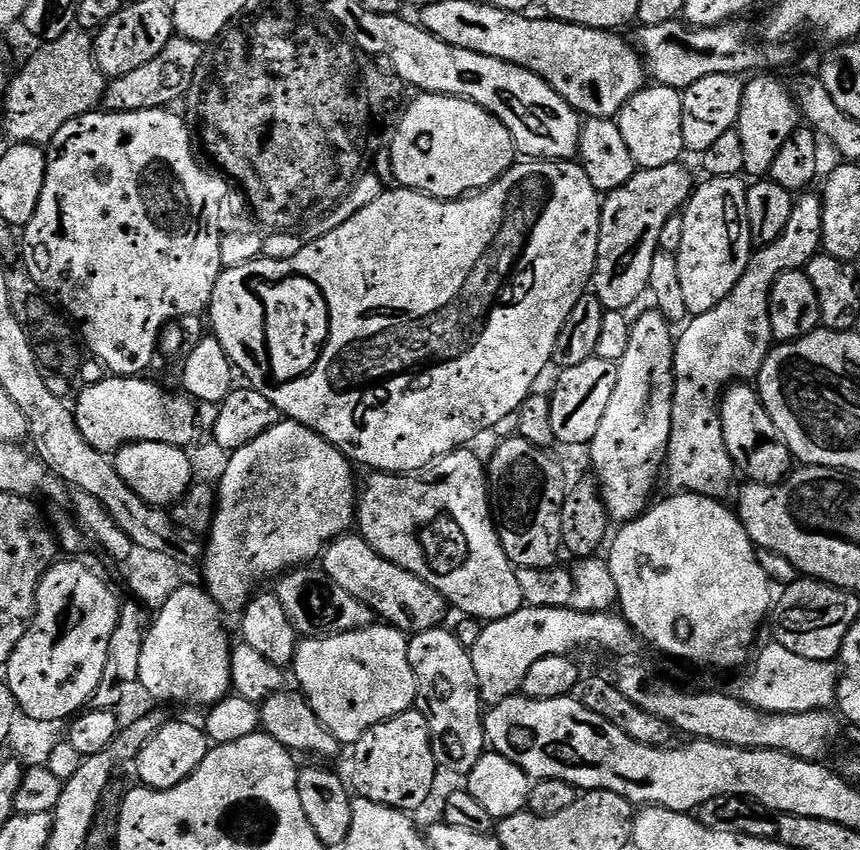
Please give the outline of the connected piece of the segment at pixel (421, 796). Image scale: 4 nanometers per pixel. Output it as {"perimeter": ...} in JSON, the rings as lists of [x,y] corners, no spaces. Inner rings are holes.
{"perimeter":[[[409,710],[378,722],[378,726],[370,726],[354,745],[353,752],[356,753],[352,756],[350,784],[356,796],[409,814],[416,814],[431,798],[438,765],[432,749],[430,726],[423,711]]]}

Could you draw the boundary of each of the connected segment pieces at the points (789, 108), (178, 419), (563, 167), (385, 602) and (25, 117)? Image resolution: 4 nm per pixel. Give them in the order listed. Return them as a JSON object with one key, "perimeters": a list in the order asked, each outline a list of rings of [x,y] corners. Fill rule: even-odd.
{"perimeters":[[[[756,74],[744,85],[740,123],[734,130],[742,138],[746,161],[744,172],[752,175],[752,178],[764,178],[769,175],[775,156],[802,124],[800,107],[796,104],[793,89],[789,85],[787,88],[776,76],[779,75]]],[[[109,374],[102,382],[97,384],[90,384],[81,387],[79,390],[80,397],[77,398],[76,404],[74,403],[74,411],[76,414],[76,421],[78,422],[78,430],[82,430],[82,438],[86,438],[86,442],[90,442],[90,446],[94,446],[94,450],[105,454],[115,454],[120,449],[127,446],[127,444],[141,444],[142,442],[162,442],[163,444],[169,444],[175,448],[182,448],[185,450],[191,449],[191,444],[196,440],[196,408],[198,409],[197,401],[193,400],[191,396],[187,394],[181,394],[176,392],[164,392],[164,388],[160,384],[155,384],[152,380],[144,380],[143,375],[139,376],[113,376]]],[[[528,158],[523,162],[513,163],[508,171],[499,176],[489,188],[479,189],[467,196],[462,196],[458,200],[439,200],[433,196],[427,196],[424,192],[415,192],[412,188],[393,187],[385,190],[374,202],[367,204],[362,210],[358,210],[342,226],[330,230],[324,236],[316,236],[313,244],[308,244],[305,248],[300,248],[289,260],[264,260],[257,258],[246,262],[242,266],[224,268],[221,271],[218,282],[214,286],[212,303],[208,305],[207,315],[212,315],[211,335],[215,336],[217,342],[226,350],[226,354],[232,359],[233,365],[237,369],[244,371],[244,376],[251,387],[257,388],[274,406],[280,411],[281,417],[294,420],[297,424],[306,426],[312,432],[316,432],[323,440],[329,440],[335,448],[340,449],[353,465],[365,464],[372,472],[391,472],[393,474],[415,474],[428,467],[433,460],[440,460],[448,452],[453,452],[455,448],[462,448],[471,445],[472,439],[479,434],[483,428],[495,429],[496,424],[506,414],[519,412],[520,407],[526,402],[526,398],[533,395],[536,383],[540,380],[540,375],[552,364],[554,346],[558,342],[558,334],[562,334],[562,326],[566,326],[566,318],[570,318],[570,310],[586,294],[586,289],[590,284],[590,277],[596,271],[596,255],[598,254],[598,238],[600,237],[600,210],[602,207],[601,193],[590,182],[590,178],[576,162],[557,162],[555,160],[542,160],[539,158]]],[[[345,534],[332,541],[322,553],[322,567],[331,580],[346,590],[346,594],[354,594],[354,598],[372,609],[381,621],[405,634],[425,632],[445,623],[444,595],[422,578],[410,574],[410,570],[380,556],[378,550],[359,534]]],[[[79,27],[37,48],[4,92],[4,128],[13,141],[47,146],[66,122],[101,107],[106,77],[96,61],[93,37]]]]}

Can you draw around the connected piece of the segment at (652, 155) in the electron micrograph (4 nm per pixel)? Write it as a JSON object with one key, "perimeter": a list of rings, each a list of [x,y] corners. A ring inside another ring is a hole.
{"perimeter":[[[658,83],[641,88],[624,103],[618,123],[622,138],[626,138],[626,146],[630,146],[630,154],[634,154],[637,169],[674,164],[683,157],[680,155],[685,155],[682,142],[682,95],[677,89]]]}

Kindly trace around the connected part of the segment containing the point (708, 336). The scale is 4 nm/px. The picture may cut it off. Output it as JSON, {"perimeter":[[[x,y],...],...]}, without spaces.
{"perimeter":[[[800,194],[795,197],[790,210],[790,222],[786,222],[786,230],[778,234],[774,242],[757,247],[748,259],[742,278],[738,278],[738,286],[714,306],[714,310],[706,310],[701,316],[692,316],[683,325],[678,339],[675,341],[676,357],[673,372],[676,374],[676,389],[672,399],[672,429],[668,443],[666,461],[666,480],[677,493],[693,492],[699,496],[709,496],[712,500],[723,501],[724,496],[732,492],[732,479],[738,476],[735,462],[726,450],[726,438],[720,421],[720,398],[724,389],[737,383],[748,382],[759,377],[768,353],[774,347],[774,337],[770,326],[770,290],[774,282],[787,272],[807,269],[815,256],[822,252],[822,206],[823,199],[819,195]]]}

